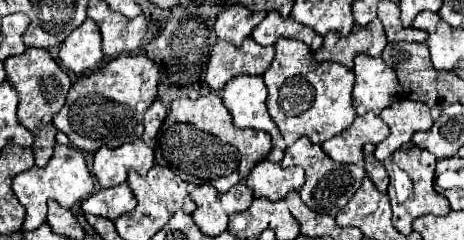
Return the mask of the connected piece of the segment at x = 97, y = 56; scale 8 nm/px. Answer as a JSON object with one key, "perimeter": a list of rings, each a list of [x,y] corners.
{"perimeter":[[[86,19],[60,45],[62,65],[74,73],[82,73],[96,67],[96,63],[100,63],[102,57],[104,53],[102,53],[100,29],[92,19]]]}

